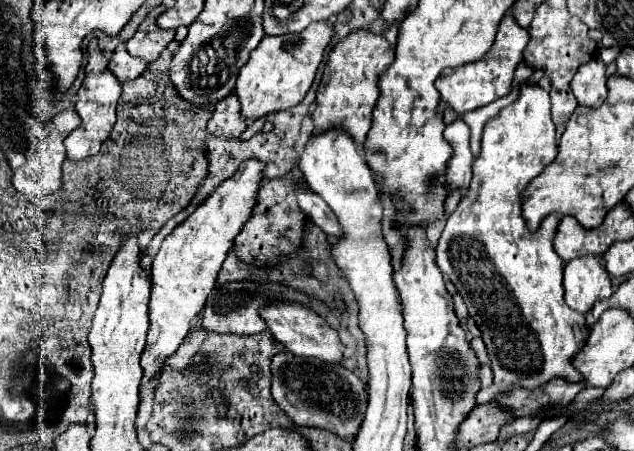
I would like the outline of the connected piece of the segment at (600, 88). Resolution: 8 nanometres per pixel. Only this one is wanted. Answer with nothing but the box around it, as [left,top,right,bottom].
[570,57,608,107]

